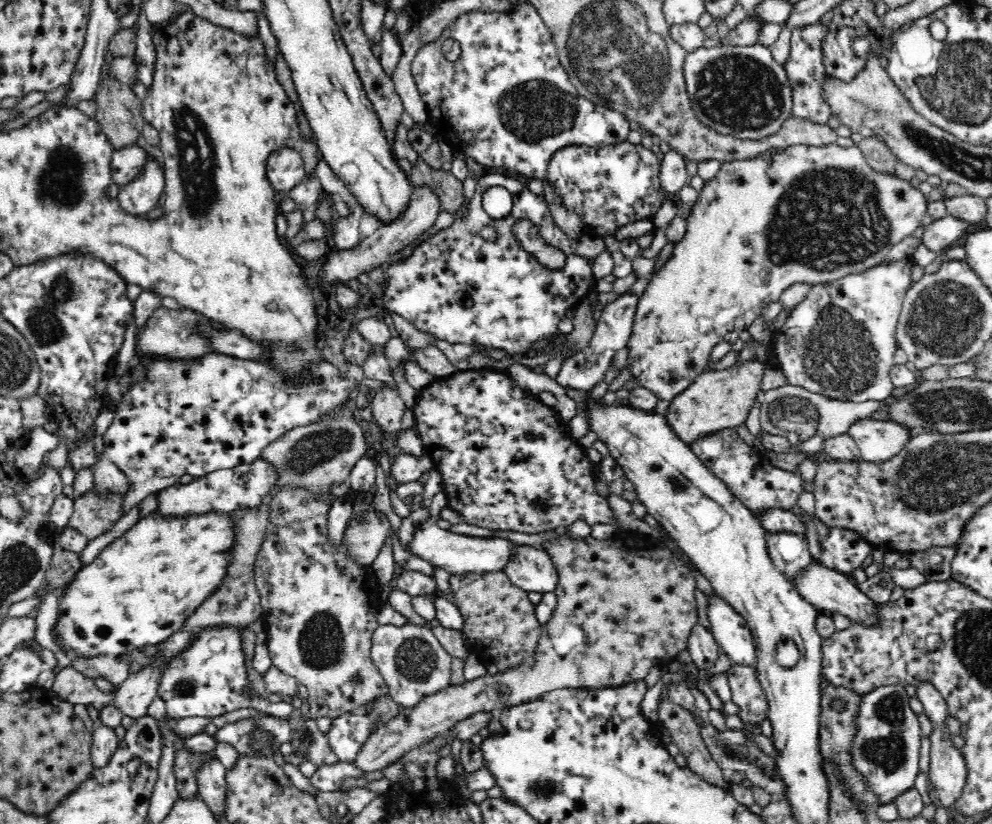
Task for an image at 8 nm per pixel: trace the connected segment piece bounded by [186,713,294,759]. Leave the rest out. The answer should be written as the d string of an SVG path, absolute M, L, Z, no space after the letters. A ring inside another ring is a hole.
M262 713L257 718L246 718L225 724L222 728L217 728L214 736L205 732L192 734L186 740L186 745L190 746L192 750L211 752L216 746L229 744L240 756L254 759L272 759L276 752L280 752L281 746L291 742L292 738L294 737L289 719L280 719L277 716Z

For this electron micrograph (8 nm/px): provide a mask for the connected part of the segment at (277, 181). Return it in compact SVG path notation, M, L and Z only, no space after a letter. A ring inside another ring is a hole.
M299 149L274 151L268 161L269 179L278 191L292 190L306 176L306 165Z

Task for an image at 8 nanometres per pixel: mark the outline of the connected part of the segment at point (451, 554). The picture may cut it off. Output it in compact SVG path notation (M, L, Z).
M443 491L433 497L428 521L416 526L410 551L448 572L486 572L491 569L502 571L502 566L506 564L506 556L514 544L503 539L461 536L451 533L448 529L438 527L438 519L441 518L440 512L447 504L448 497Z

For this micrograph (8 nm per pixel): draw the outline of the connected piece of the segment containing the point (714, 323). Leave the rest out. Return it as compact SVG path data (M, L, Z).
M836 141L830 144L794 144L786 148L768 148L758 156L746 160L725 162L718 176L705 181L705 187L699 192L698 202L687 220L686 234L674 247L672 260L651 278L645 291L638 298L633 333L628 343L630 349L628 367L633 372L632 376L638 378L642 386L658 394L661 400L672 401L684 392L698 375L708 371L708 366L712 366L710 354L714 346L724 340L725 334L732 330L740 332L747 329L758 315L763 314L766 304L779 300L784 290L794 282L809 282L813 285L828 283L850 274L865 272L868 268L884 263L888 252L921 224L928 203L920 189L912 187L910 181L874 170L859 146L845 148Z

